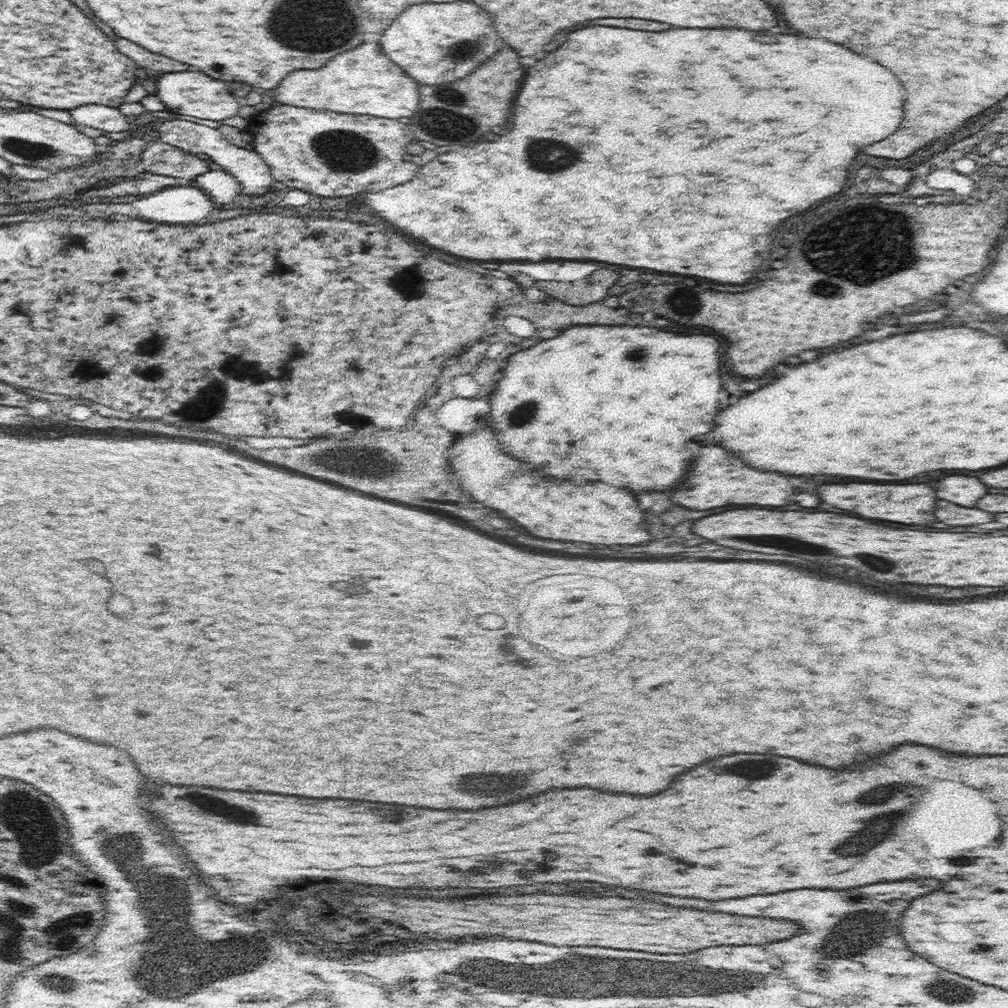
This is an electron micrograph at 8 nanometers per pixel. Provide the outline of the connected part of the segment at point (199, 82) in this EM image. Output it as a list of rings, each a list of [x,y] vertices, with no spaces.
[[[202,72],[161,73],[155,80],[156,96],[165,108],[176,114],[195,116],[202,120],[226,120],[238,114],[241,101],[224,88],[224,82],[218,82]]]

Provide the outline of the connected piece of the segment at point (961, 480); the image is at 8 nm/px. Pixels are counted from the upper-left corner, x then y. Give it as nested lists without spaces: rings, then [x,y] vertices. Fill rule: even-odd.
[[[946,476],[936,482],[936,494],[942,500],[950,500],[958,506],[974,508],[976,502],[988,494],[989,486],[982,484],[974,476]]]

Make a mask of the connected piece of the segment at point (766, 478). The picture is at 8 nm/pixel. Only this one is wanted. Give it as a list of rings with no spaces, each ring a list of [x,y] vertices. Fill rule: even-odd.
[[[704,446],[700,450],[700,456],[692,464],[692,470],[688,472],[688,482],[676,488],[672,500],[688,508],[710,510],[710,508],[720,508],[728,504],[784,506],[792,494],[794,494],[794,488],[786,474],[760,472],[744,464],[740,458],[734,458],[722,446]]]

